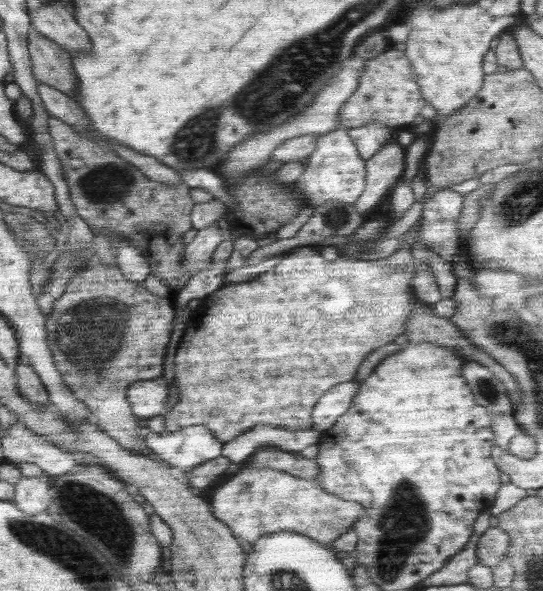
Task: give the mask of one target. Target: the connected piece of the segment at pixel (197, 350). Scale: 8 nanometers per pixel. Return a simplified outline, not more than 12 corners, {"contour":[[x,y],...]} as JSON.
{"contour":[[302,247],[190,313],[166,432],[313,426],[416,263]]}

